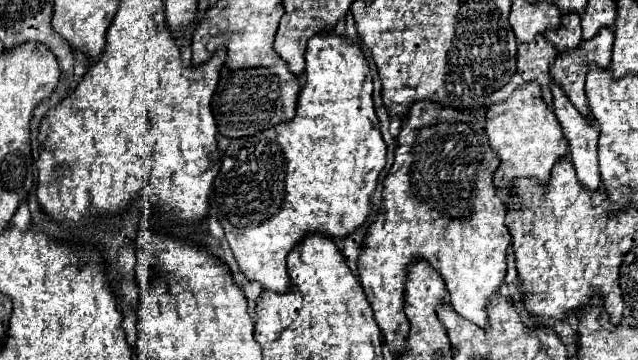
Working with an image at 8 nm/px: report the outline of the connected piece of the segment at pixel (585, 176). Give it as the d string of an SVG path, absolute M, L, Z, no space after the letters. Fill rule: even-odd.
M552 83L552 95L554 95L554 115L558 117L562 131L570 141L570 161L576 169L578 181L582 183L582 187L596 191L602 185L596 155L600 133L588 119L578 115L578 111L574 111L574 105L566 99L566 95L562 95L562 91L558 91L556 83Z

